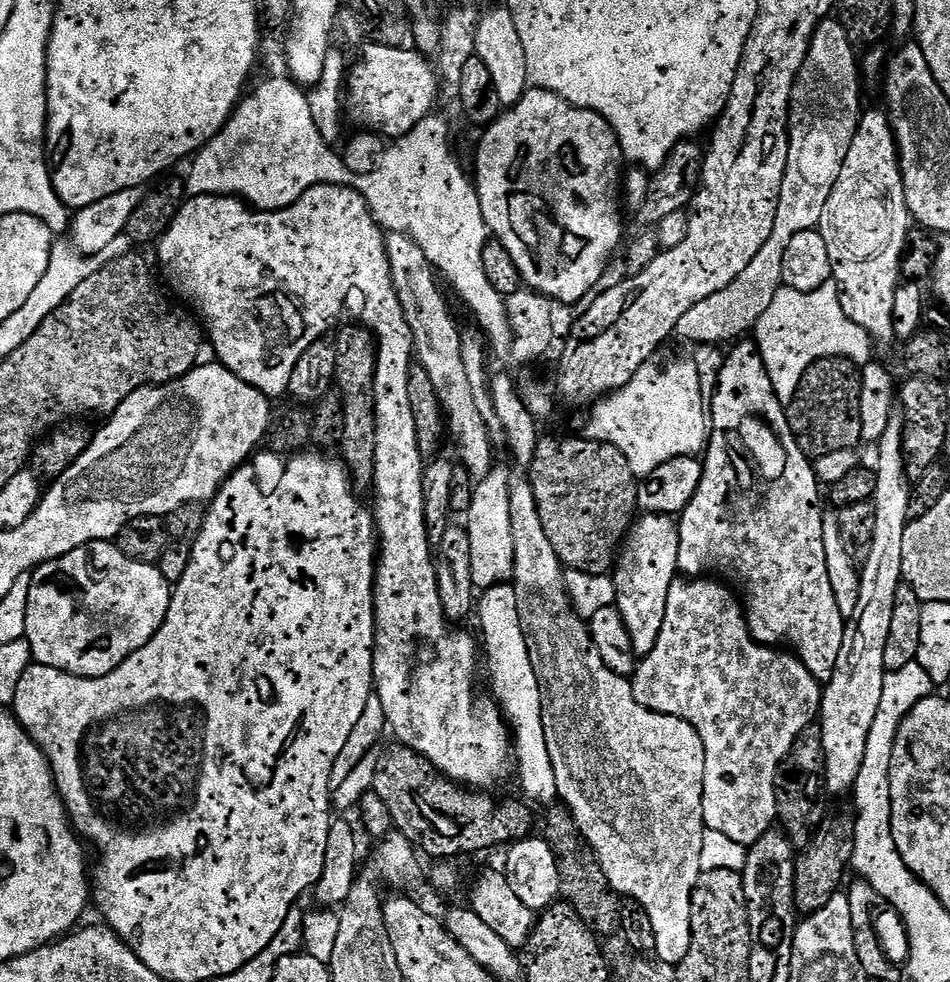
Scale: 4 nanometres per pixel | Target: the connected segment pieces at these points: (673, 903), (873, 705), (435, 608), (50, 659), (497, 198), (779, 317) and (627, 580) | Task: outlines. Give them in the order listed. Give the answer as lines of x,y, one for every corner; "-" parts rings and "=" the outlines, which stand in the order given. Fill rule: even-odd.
518,479
508,490
508,509
512,515
512,533
514,534
514,564
512,580
516,587
518,598
518,611
521,618
522,633
525,634
526,646
529,647
530,663
537,674
538,687
541,688
541,714
540,725
546,734
546,746
550,750
550,762
554,766
554,778
558,786
558,797
572,812
572,817
578,822
582,834
590,842
606,878
610,878
610,886
621,897
637,900
650,914
651,925
654,926
654,937
657,942
655,959
664,966
675,966
686,958
686,950
690,950
692,941
692,927
690,926
690,906
692,895
696,889
696,883
702,871
702,838
706,831
704,823
704,767
706,766
706,750
702,746
702,738
690,722
686,722
677,716
667,716
651,712
643,708
634,698
632,682
629,677
614,674
606,666
602,654
598,654
598,646
592,641
592,631
588,628
588,621
584,620
573,610
568,597
568,591
564,585
565,567
561,564
550,538
546,538
546,526
542,526
542,518
538,510
536,495
531,483
527,479
=
892,415
888,419
886,430
878,442
880,448
880,457
874,461
878,486
874,503
876,505
876,517
874,518
874,542
870,546
870,558
860,568
860,593
858,594
858,610
844,625
844,637
842,638
842,650
838,650
838,666
834,666
834,674
823,685
820,698
820,714
818,723
822,730
822,750
824,751
824,782
829,793
840,796
843,792
851,793
856,786
858,770
862,770
862,758
866,758
866,738
870,738
870,726
874,726
874,717
878,715
878,702
882,702
882,682
884,681
884,659
886,658
886,638
890,638
890,617
894,615
894,594
898,594
898,586
904,579
902,574
902,538
908,525
908,511
910,510
910,498
912,497
912,488
910,487
910,477
904,466
904,421
899,415
=
319,184
310,190
306,190
306,194
302,194
302,198
298,198
298,202
280,208
276,212
262,212
259,208
253,208
235,196
194,196
185,199
184,205
180,207
180,212
174,218
174,222
168,227
166,234
160,237
158,247
160,247
161,262
172,271
168,276
169,281
167,280
170,288
170,283
172,283
173,289
171,288
171,291
185,305
195,309
199,319
206,325
206,336
210,341
210,348
216,351
215,359
224,367
230,369
239,380
254,386
269,398
284,396
287,393
290,386
290,376
298,364
298,360
302,358
302,354
305,354
306,350
310,349
310,346
325,339
333,331
332,323
343,314
344,307
347,306
352,292
357,292
364,299
364,320
362,322
376,337
378,458
376,459
376,479
374,481
374,493
376,492
374,519
378,533
378,563
376,566
376,593
374,594
374,606
376,607
376,657
372,667
374,695
382,698
382,710
386,710
388,728
390,732
396,735
394,737
399,743
413,748
420,755
424,755
437,771
444,773
449,779
473,790
492,790
495,784
500,784
507,778
508,764
510,768
510,757
513,755
514,748
510,743
510,728
502,715
501,709
495,703
492,703
493,705
476,704
477,637
475,636
475,640
468,632
448,632
450,621
444,617
442,598
438,598
434,548
433,545
428,543
428,527
424,521
422,478
424,477
426,460
418,446
418,434
414,426
414,410
410,410
410,370
414,366
412,331
410,330
410,322
406,322
402,302
398,300
398,294
392,281
392,267
386,250
385,229
381,228
380,223
373,218
368,210
368,204
364,201
362,194
357,192
355,188
342,184
=
95,540
82,545
57,560
48,560
31,573
29,605
26,606
26,624
23,639
32,647
35,663
50,666
72,676
98,678
114,671
130,654
142,650
162,626
172,601
172,588
162,578
155,564
131,560
107,540
=
529,87
517,104
501,111
499,118
487,125
483,132
484,137
481,138
480,145
476,148
474,183
489,233
495,239
500,240
502,246
506,246
506,250
510,250
510,258
514,258
514,264
518,266
521,281
529,289
547,296
553,301
578,302
602,278
604,267
613,258
617,251
615,248
620,244
620,200
622,204
622,172
620,176
620,167
625,167
626,164
624,151
620,149
620,139
616,137
612,127
597,112
574,106
562,99
556,92
547,92
534,87
=
835,282
823,284
813,292
799,292
781,286
774,294
774,302
754,329
754,343
760,349
770,382
781,402
796,396
806,370
816,360
828,356
844,356
863,366
873,359
874,341
868,332
848,317
840,301
840,287
=
644,514
628,529
627,537
614,565
616,582
616,609
626,622
630,642
637,657
643,658
654,650
658,634
662,634
662,622
666,618
666,598
670,586
678,578
678,546
680,530
677,521
670,516

